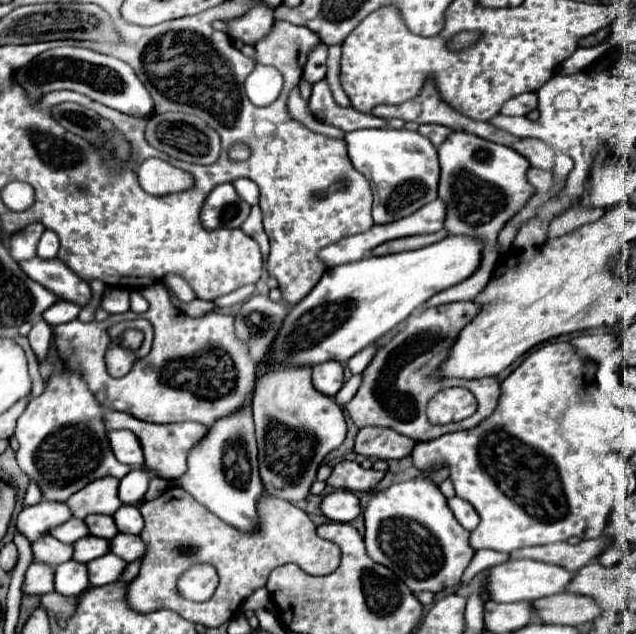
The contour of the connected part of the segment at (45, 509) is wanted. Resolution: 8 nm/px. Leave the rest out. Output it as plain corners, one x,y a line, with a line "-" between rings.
42,500
34,506
24,506
24,510
18,514
16,528
30,540
38,540
38,536
44,536
50,532
50,528
56,528
58,524
72,518
72,510
66,502
52,502

